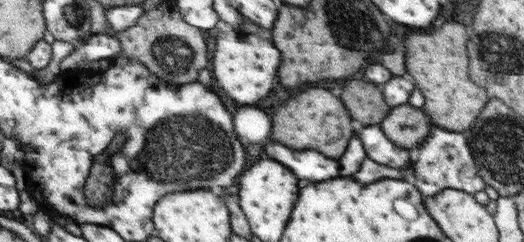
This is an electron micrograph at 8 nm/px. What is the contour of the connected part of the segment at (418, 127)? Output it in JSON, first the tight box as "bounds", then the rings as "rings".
{"bounds":[380,103,436,152],"rings":[[[408,103],[393,107],[380,126],[400,148],[417,152],[436,125],[432,125],[424,109],[416,109]]]}

